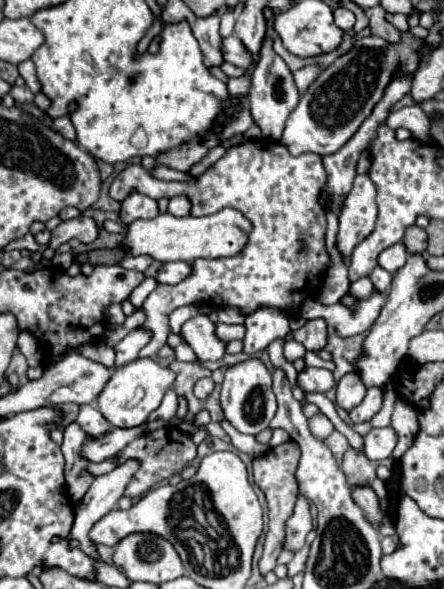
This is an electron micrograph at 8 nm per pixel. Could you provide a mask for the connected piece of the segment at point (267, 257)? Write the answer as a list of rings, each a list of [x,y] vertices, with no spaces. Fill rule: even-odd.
[[[269,139],[261,141],[245,141],[239,147],[229,147],[229,151],[203,175],[199,175],[191,183],[177,183],[177,181],[159,181],[155,179],[143,165],[127,165],[111,183],[109,195],[117,201],[123,201],[131,191],[139,191],[143,195],[149,195],[151,199],[161,197],[175,197],[175,195],[187,195],[193,203],[191,215],[211,215],[223,207],[235,207],[239,209],[249,221],[253,223],[253,231],[249,237],[249,245],[235,257],[227,259],[203,259],[199,265],[193,265],[193,273],[177,283],[177,285],[157,285],[157,289],[145,299],[143,309],[147,313],[145,327],[153,331],[151,341],[141,349],[139,357],[151,357],[157,359],[159,349],[167,343],[169,337],[169,313],[195,303],[205,303],[213,307],[237,307],[243,311],[243,315],[253,313],[259,307],[277,307],[281,311],[293,313],[293,309],[321,285],[323,273],[329,265],[329,255],[325,251],[325,201],[321,199],[321,187],[327,179],[327,173],[323,169],[321,157],[315,153],[305,153],[299,157],[289,155],[289,151],[281,143],[271,143]]]

